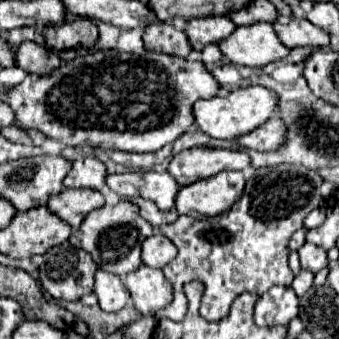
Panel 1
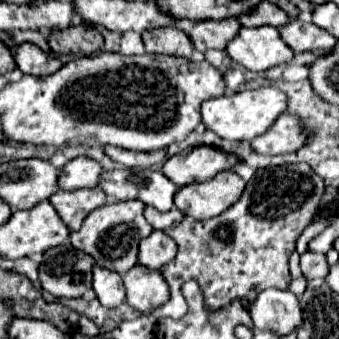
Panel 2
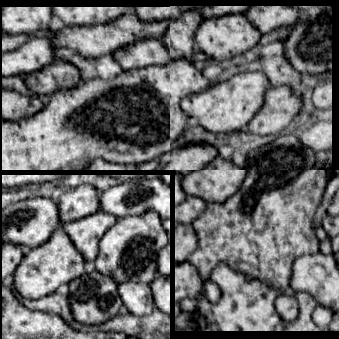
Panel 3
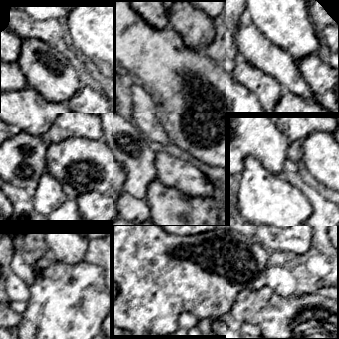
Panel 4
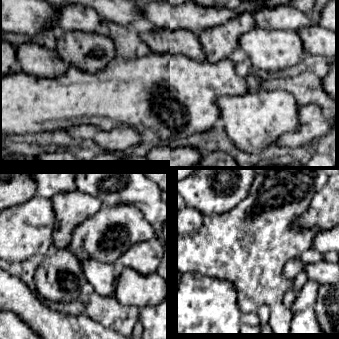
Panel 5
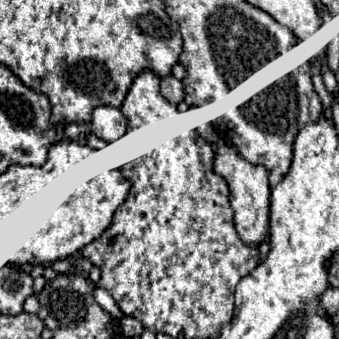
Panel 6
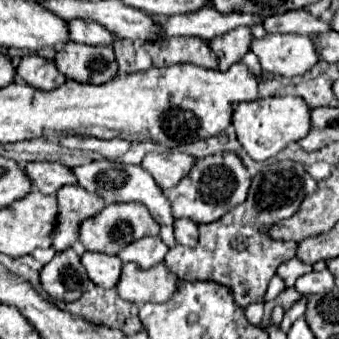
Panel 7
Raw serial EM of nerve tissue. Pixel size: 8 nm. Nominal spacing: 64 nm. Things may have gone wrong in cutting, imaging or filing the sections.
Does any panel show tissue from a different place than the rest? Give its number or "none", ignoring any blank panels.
6

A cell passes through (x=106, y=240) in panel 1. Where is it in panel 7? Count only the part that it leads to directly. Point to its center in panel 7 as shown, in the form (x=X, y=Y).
(x=119, y=225)

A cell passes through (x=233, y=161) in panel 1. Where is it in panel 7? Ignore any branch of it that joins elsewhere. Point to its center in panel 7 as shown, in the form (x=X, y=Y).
(x=169, y=169)

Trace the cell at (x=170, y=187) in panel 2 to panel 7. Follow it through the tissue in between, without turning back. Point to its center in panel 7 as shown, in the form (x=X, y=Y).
(x=117, y=183)

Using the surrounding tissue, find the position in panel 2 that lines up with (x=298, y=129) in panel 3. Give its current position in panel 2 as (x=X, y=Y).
(x=312, y=157)

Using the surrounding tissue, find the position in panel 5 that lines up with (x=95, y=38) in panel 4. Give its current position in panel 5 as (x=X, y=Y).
(x=20, y=115)

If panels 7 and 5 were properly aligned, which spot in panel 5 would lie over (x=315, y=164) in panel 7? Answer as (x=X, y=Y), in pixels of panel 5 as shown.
(x=310, y=160)

